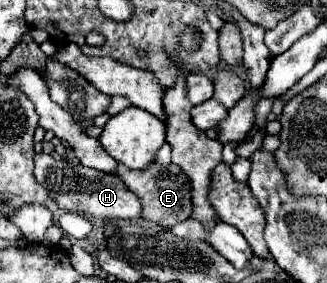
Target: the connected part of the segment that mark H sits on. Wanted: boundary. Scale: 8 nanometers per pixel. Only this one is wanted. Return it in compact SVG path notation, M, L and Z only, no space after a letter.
M36 154L34 156L36 168L34 176L38 182L48 190L50 198L58 204L60 210L64 212L78 212L84 216L94 216L100 220L138 220L142 216L142 202L140 198L124 184L124 180L116 174L108 174L102 170L90 170L82 164L70 166L60 162L58 158L50 154Z

